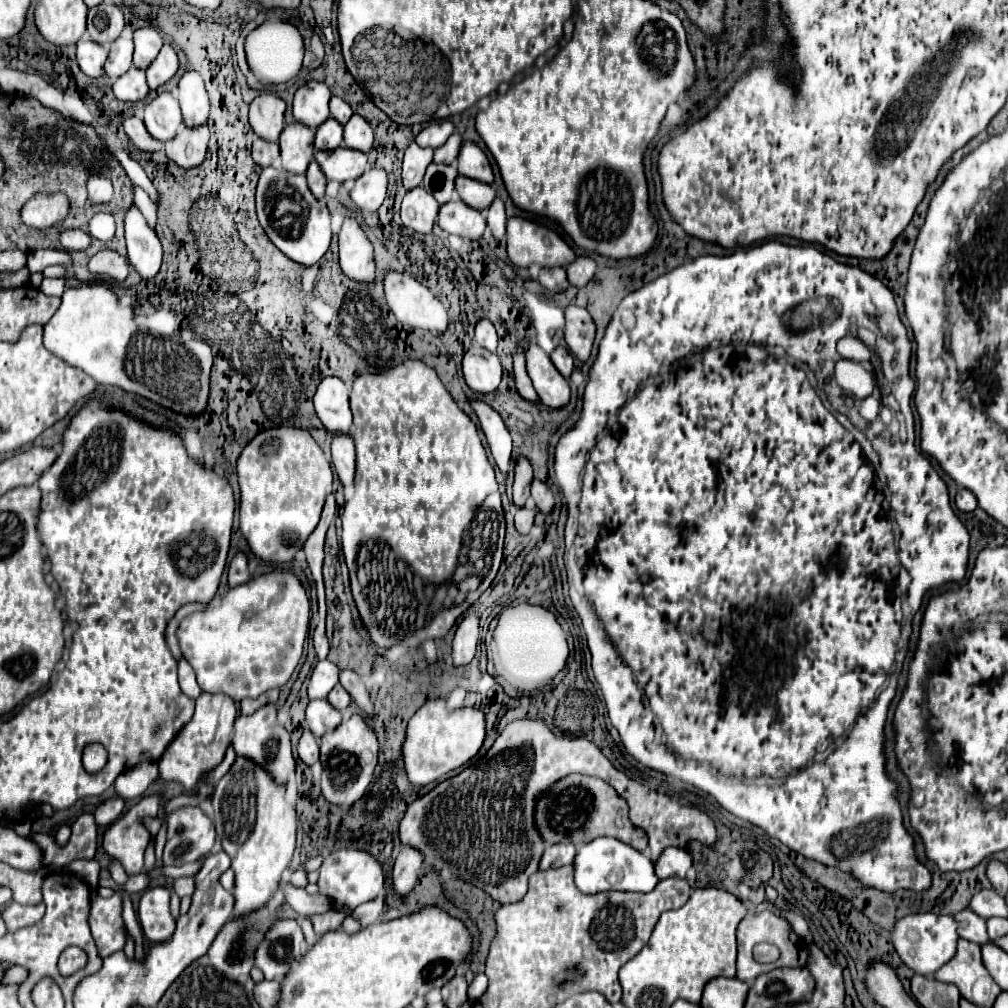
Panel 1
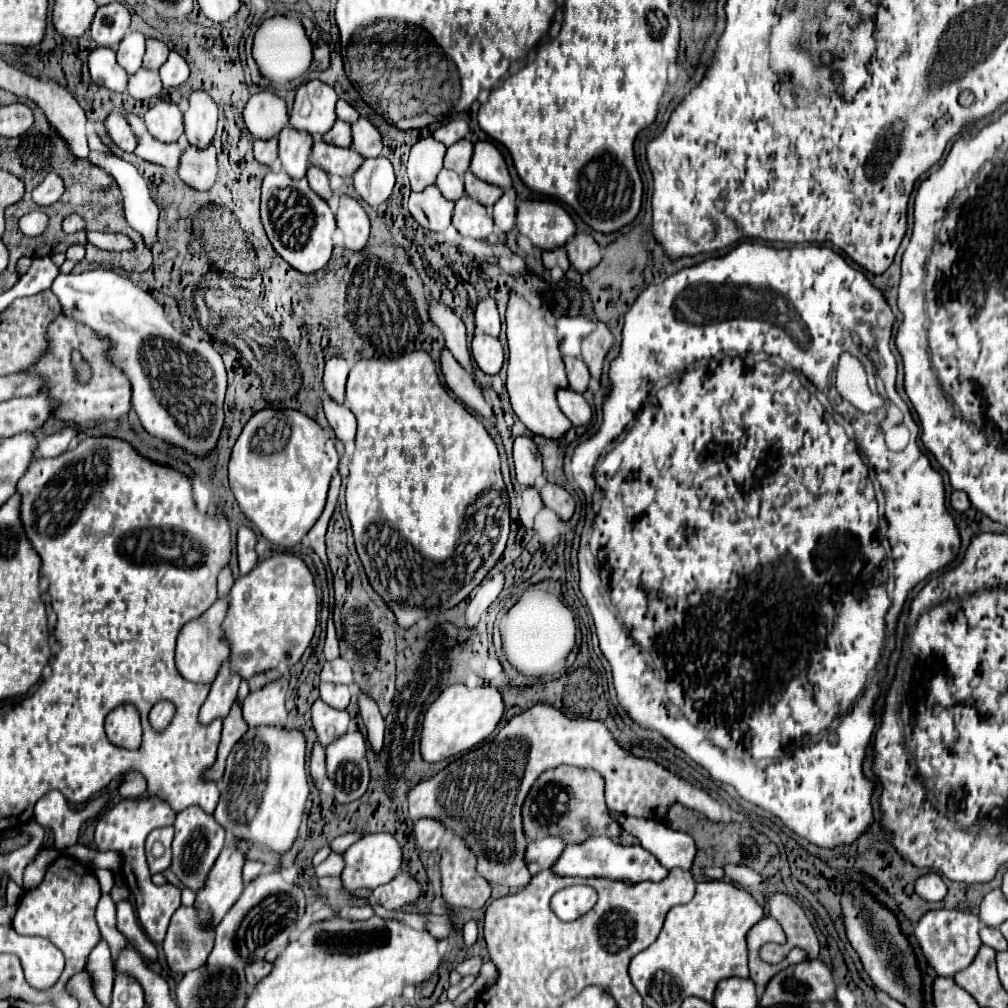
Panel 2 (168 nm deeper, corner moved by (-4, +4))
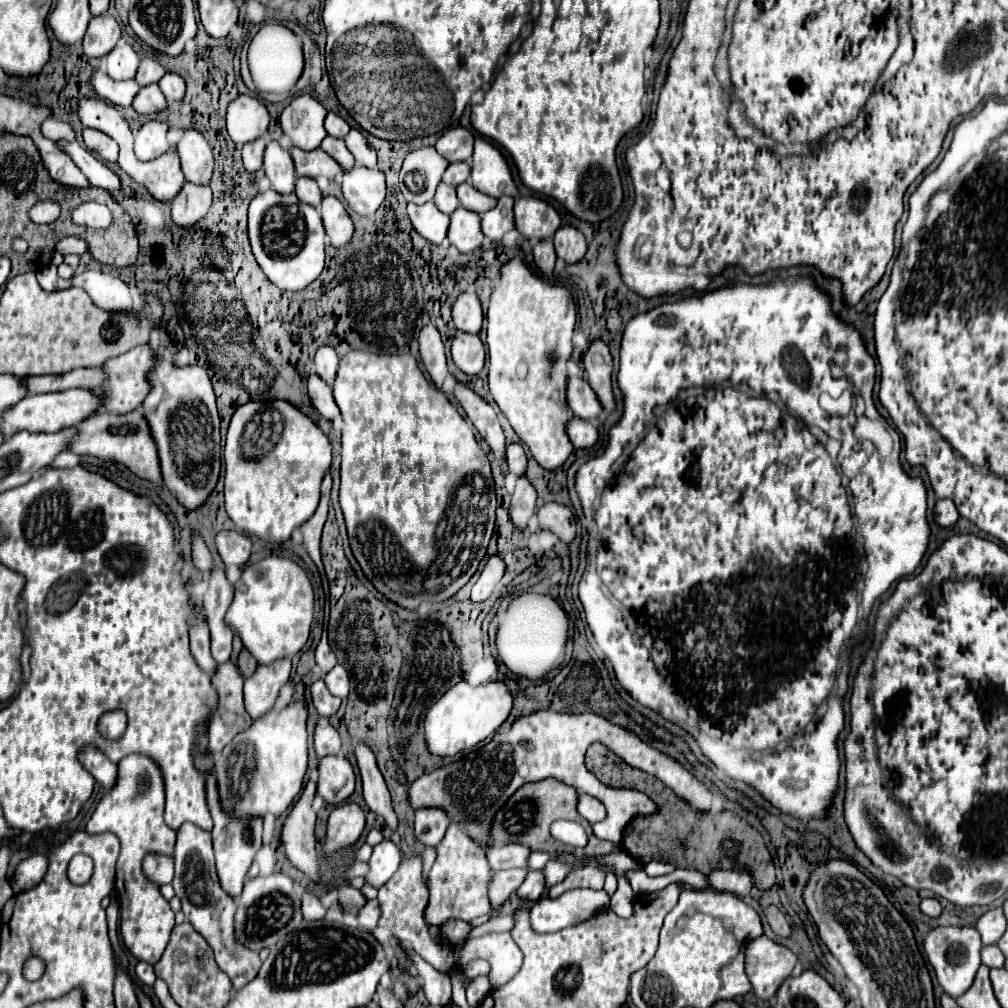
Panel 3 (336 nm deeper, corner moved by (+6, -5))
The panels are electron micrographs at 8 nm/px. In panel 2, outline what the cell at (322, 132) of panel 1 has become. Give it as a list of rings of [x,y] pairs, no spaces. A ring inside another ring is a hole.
[[[336,120],[336,124],[332,126],[332,130],[328,130],[324,134],[324,140],[334,144],[334,146],[352,146],[352,134],[350,134],[350,124]]]

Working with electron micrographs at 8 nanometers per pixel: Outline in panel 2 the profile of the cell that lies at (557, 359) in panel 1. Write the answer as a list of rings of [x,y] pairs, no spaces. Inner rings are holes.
[[[564,356],[564,364],[566,364],[566,372],[568,372],[570,390],[584,394],[588,390],[588,384],[590,384],[588,366],[584,364],[582,358],[572,358],[572,356]]]

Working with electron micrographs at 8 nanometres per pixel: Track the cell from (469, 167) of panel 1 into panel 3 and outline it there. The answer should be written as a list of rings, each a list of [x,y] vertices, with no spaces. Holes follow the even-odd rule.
[[[484,139],[474,141],[470,167],[472,167],[470,183],[480,193],[486,193],[496,199],[502,195],[514,197],[518,193],[504,155],[492,143]]]

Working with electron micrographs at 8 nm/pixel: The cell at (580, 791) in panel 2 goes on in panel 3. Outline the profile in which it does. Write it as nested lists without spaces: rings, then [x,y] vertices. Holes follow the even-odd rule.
[[[542,779],[536,783],[526,783],[522,785],[510,799],[508,803],[498,811],[496,819],[494,819],[494,827],[492,827],[492,843],[494,845],[508,845],[508,843],[520,843],[530,847],[532,851],[568,851],[568,853],[576,853],[576,855],[586,855],[586,857],[602,857],[602,855],[610,855],[614,851],[618,851],[620,847],[616,843],[610,841],[600,841],[596,835],[588,837],[588,845],[586,847],[570,847],[564,845],[560,841],[556,841],[550,835],[550,825],[556,819],[568,819],[568,821],[576,821],[584,827],[584,819],[578,815],[576,811],[578,805],[578,789],[570,787],[558,779]]]

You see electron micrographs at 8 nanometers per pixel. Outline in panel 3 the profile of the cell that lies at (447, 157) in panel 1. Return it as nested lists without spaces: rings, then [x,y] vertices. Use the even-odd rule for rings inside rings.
[[[458,161],[458,163],[448,165],[448,169],[442,175],[442,181],[456,187],[456,185],[464,183],[468,179],[468,175],[470,175],[470,163],[468,161]]]

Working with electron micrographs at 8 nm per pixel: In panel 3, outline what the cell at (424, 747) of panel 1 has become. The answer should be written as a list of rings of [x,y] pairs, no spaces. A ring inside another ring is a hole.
[[[458,683],[448,689],[428,711],[424,721],[426,747],[436,757],[456,755],[466,751],[488,735],[492,735],[508,717],[512,709],[512,695],[504,683],[488,683],[480,687],[470,687],[468,683]]]

